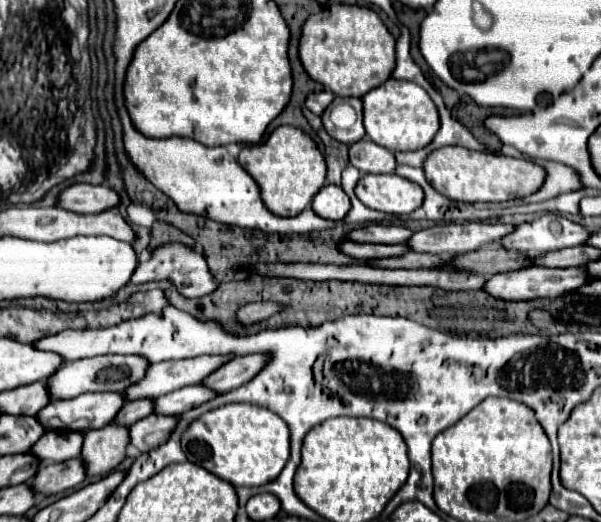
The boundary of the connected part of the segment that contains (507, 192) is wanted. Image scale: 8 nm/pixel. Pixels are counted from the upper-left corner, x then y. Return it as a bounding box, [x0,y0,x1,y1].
[423,147,545,203]

